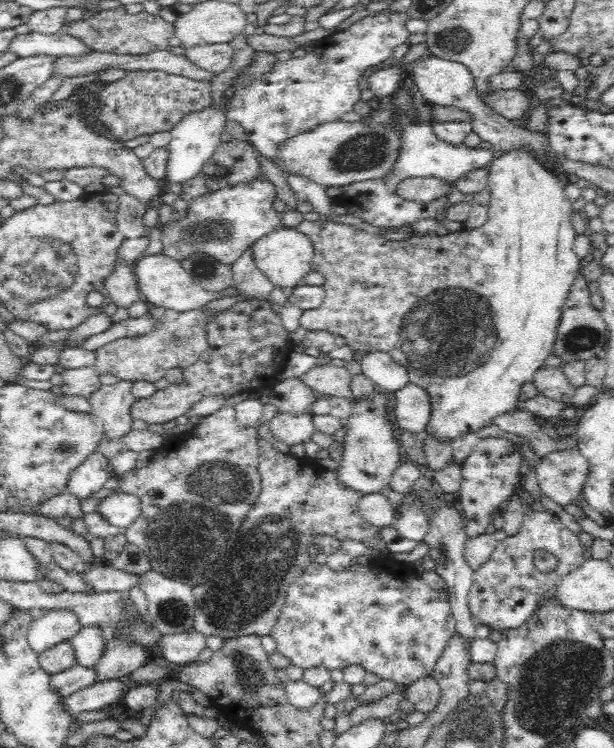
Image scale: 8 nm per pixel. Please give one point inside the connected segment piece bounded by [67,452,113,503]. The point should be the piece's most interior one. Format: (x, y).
(84, 482)

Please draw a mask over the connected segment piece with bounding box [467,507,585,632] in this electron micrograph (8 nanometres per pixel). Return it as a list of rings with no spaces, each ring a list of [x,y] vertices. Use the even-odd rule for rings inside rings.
[[[528,508],[522,522],[522,526],[515,536],[507,537],[498,542],[491,558],[473,572],[472,586],[467,596],[468,610],[471,612],[477,624],[486,624],[491,630],[503,631],[504,629],[516,629],[522,626],[540,606],[546,592],[554,588],[556,584],[570,572],[575,572],[585,562],[585,548],[577,538],[577,534],[569,530],[559,518],[542,508]],[[537,549],[544,549],[558,557],[557,569],[549,574],[541,574],[533,564],[533,554]]]

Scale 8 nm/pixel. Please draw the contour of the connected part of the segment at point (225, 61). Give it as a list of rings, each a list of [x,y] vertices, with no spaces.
[[[230,44],[196,46],[187,49],[186,59],[198,69],[216,76],[230,68],[234,60],[234,48]]]

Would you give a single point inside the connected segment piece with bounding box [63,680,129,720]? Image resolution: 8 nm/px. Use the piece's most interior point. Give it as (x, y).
(100, 696)

